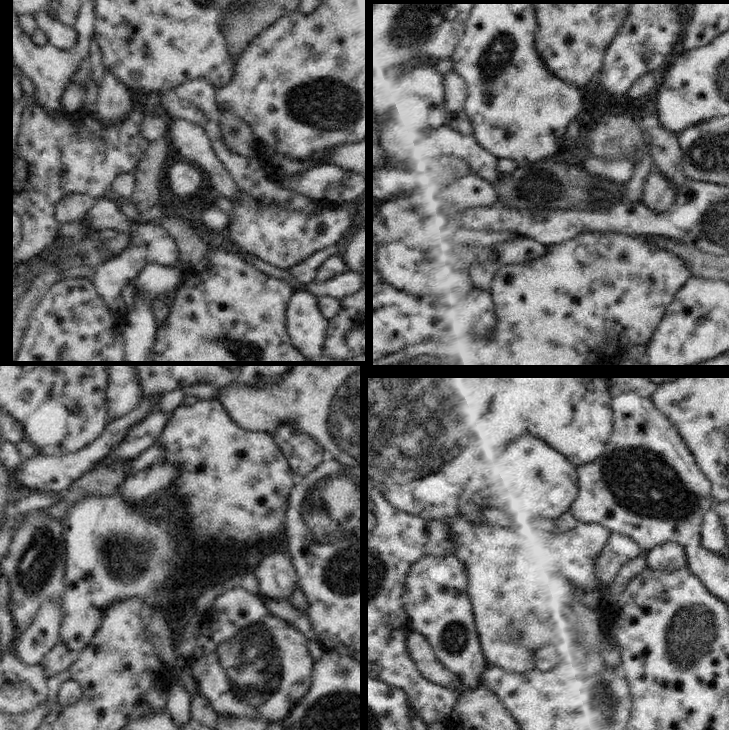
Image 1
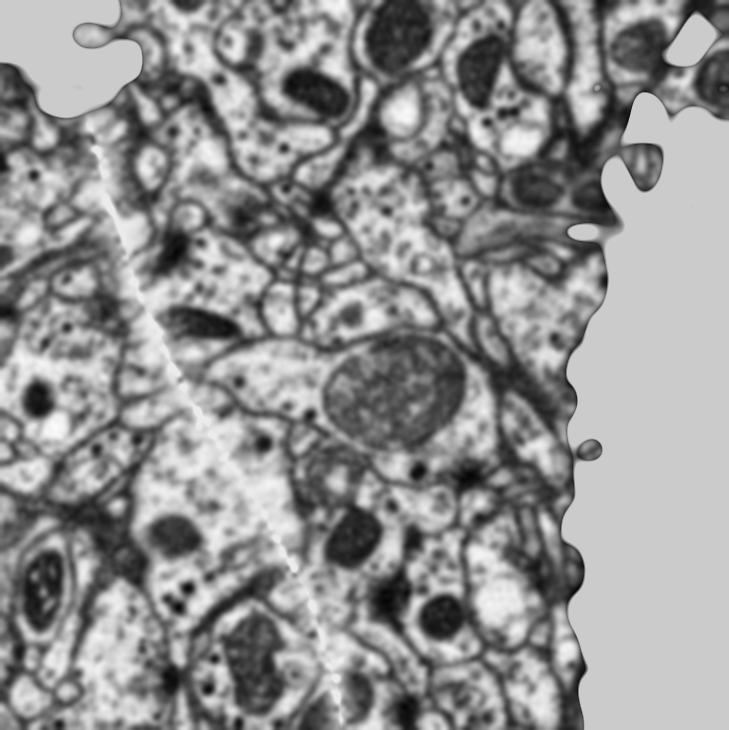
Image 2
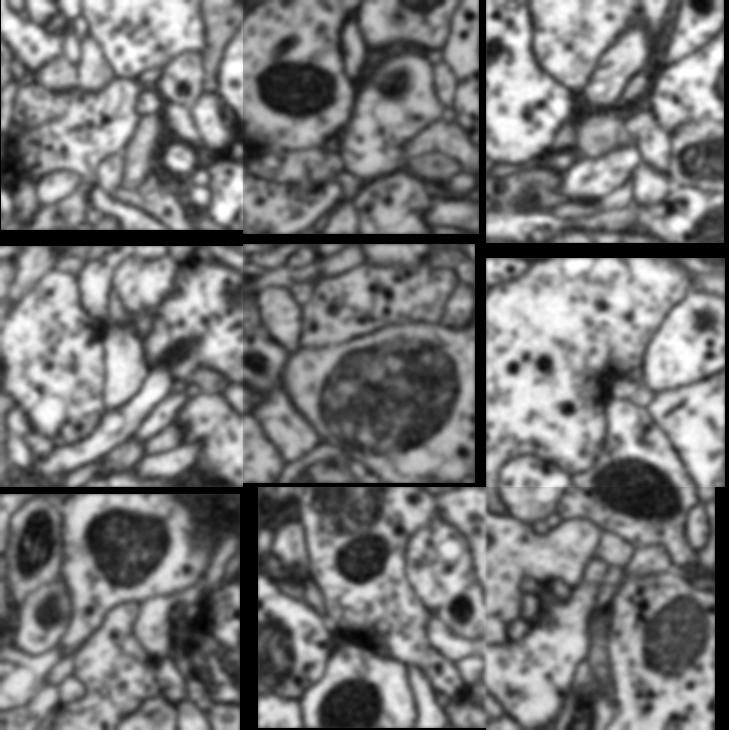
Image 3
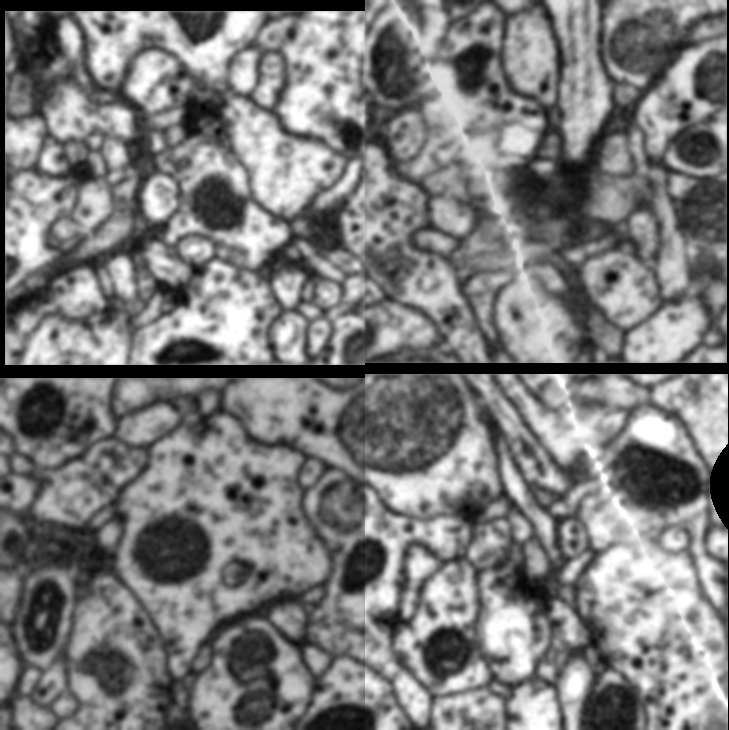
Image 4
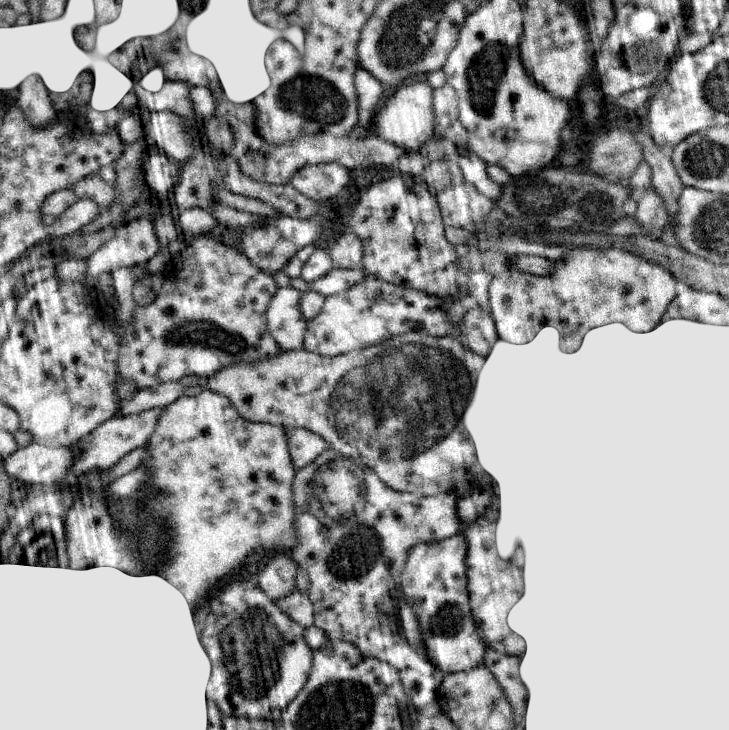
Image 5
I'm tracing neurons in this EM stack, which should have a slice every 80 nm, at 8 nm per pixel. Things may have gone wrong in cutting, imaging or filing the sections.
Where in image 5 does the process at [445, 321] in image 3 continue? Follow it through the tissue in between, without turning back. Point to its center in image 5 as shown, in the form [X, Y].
[479, 334]

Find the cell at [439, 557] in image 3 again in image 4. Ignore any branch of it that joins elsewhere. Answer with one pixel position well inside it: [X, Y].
[439, 645]

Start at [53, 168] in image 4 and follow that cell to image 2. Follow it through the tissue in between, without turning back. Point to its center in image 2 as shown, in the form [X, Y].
[45, 137]

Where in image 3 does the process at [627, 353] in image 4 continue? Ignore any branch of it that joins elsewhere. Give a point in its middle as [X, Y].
[702, 335]

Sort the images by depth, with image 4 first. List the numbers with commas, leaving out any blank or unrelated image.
4, 2, 5, 1, 3

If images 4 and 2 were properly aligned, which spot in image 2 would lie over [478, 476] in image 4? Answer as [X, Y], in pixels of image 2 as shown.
[471, 447]

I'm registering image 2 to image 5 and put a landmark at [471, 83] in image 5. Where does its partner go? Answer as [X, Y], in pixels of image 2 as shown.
[467, 73]

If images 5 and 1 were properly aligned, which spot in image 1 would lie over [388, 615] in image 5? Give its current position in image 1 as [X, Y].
[394, 637]

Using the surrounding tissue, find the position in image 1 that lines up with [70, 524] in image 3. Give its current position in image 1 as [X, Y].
[72, 527]

